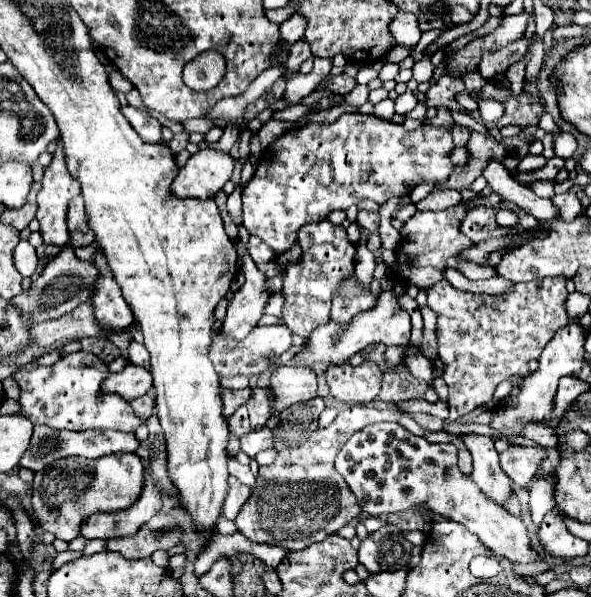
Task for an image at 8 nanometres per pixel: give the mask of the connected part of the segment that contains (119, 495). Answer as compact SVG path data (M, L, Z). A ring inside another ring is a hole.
M107 454L91 462L91 472L79 472L77 476L65 472L65 468L61 468L59 464L51 464L39 470L39 474L35 474L31 502L33 512L41 522L43 530L53 532L57 538L65 542L71 542L79 536L79 526L83 518L87 518L89 514L117 512L129 508L143 488L143 474L145 464L137 454Z

